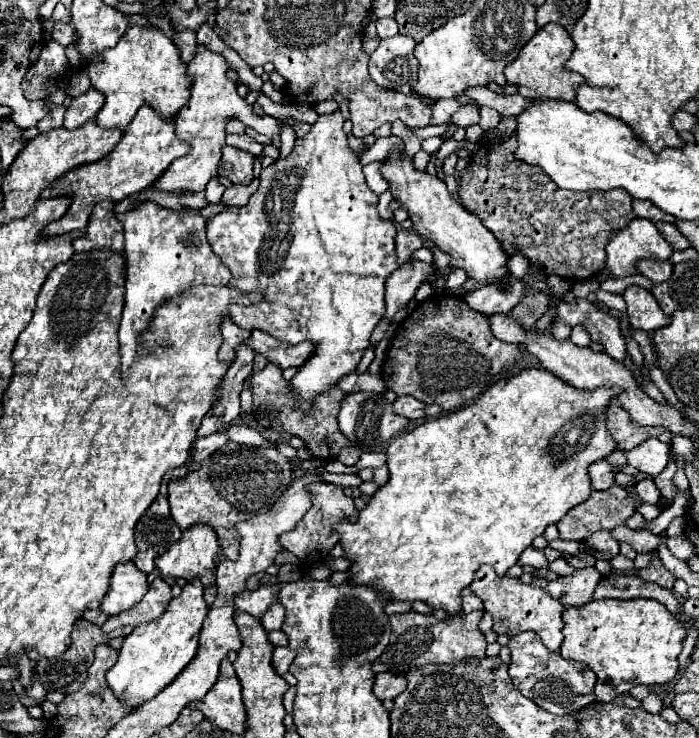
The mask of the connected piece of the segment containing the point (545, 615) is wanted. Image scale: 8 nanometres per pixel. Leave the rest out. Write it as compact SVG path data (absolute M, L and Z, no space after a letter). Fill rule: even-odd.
M482 565L476 575L474 575L474 583L470 585L472 593L478 595L482 601L484 601L484 611L492 613L494 617L494 627L492 631L494 633L504 633L504 635L516 635L520 631L534 631L540 635L542 643L558 653L560 651L560 643L562 643L562 627L564 627L564 621L562 621L562 613L564 613L564 607L560 601L552 599L544 589L538 589L538 587L528 587L526 583L520 583L520 579L514 579L514 577L500 577L492 571L492 567L488 565Z

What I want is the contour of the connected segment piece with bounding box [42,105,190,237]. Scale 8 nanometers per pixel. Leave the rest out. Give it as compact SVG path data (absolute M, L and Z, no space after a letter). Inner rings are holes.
M148 105L140 107L132 123L128 125L128 131L124 131L122 139L118 141L112 153L108 153L104 159L96 163L82 165L76 171L62 175L48 189L42 191L44 199L50 199L50 197L54 199L60 195L70 197L68 211L62 215L62 219L44 227L44 235L56 237L56 235L64 235L76 229L84 229L96 203L104 199L120 201L128 195L142 191L144 187L150 187L170 167L172 161L176 161L178 157L184 157L188 151L190 147L184 145L184 141L178 141L174 135L174 119L162 119Z

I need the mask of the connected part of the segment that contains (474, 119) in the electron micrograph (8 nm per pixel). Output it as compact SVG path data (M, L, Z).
M466 103L466 105L462 105L454 115L452 115L452 123L456 123L458 127L468 127L468 125L474 125L474 123L478 123L478 105L474 105L474 103Z

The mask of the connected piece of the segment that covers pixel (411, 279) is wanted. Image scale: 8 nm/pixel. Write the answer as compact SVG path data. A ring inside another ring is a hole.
M412 261L410 265L398 267L386 279L386 321L392 321L394 315L406 307L406 303L414 297L416 287L426 281L430 273L434 273L434 265Z

